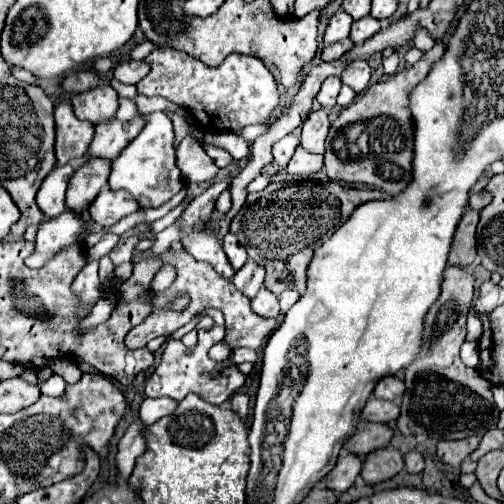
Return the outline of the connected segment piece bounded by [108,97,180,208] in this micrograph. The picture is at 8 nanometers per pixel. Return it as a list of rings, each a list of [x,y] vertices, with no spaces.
[[[120,97],[116,118],[126,122],[136,116],[142,116],[146,120],[146,124],[144,124],[142,132],[136,136],[136,140],[132,140],[130,146],[126,146],[122,150],[122,154],[112,160],[112,172],[110,172],[108,184],[110,184],[110,190],[130,192],[140,202],[142,208],[158,208],[178,192],[170,184],[174,174],[180,174],[178,166],[176,166],[172,120],[164,112],[140,114],[132,100]]]

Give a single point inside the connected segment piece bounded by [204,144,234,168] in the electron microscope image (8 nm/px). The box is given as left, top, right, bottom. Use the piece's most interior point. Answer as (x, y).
(221, 158)

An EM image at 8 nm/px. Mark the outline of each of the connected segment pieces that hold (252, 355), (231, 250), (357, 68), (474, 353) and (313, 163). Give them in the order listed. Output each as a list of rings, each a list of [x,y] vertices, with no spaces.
[[[237,348],[231,352],[230,358],[236,363],[241,364],[243,362],[255,363],[257,360],[256,351],[248,348]]]
[[[228,232],[228,234],[224,236],[224,240],[222,240],[222,246],[224,246],[224,252],[226,252],[226,256],[228,256],[232,268],[234,268],[234,270],[240,270],[240,268],[244,266],[244,262],[248,260],[248,256],[246,256],[246,250],[238,244],[238,238]]]
[[[354,60],[344,68],[340,78],[342,78],[342,84],[348,84],[354,92],[360,94],[370,82],[370,72],[372,68],[368,66],[366,60]]]
[[[464,342],[460,350],[460,358],[466,366],[476,368],[478,366],[478,344],[476,342]]]
[[[298,146],[296,154],[292,156],[292,160],[290,160],[286,170],[288,170],[288,174],[295,177],[307,177],[322,168],[322,160],[324,158],[320,154],[310,154],[310,152],[306,152],[304,148]]]

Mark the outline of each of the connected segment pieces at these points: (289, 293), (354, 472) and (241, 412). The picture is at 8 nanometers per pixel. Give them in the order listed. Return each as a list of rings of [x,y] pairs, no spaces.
[[[284,290],[284,292],[280,294],[280,308],[282,308],[282,312],[288,312],[290,306],[292,306],[298,298],[300,298],[300,294],[298,294],[296,290]]]
[[[356,454],[340,456],[338,464],[330,472],[330,476],[326,476],[326,480],[322,480],[322,484],[326,488],[330,488],[330,490],[346,492],[354,484],[356,476],[360,474],[360,468],[362,468],[362,462],[360,462],[360,458]]]
[[[236,392],[236,394],[230,398],[230,406],[232,406],[232,410],[234,410],[240,418],[246,418],[246,414],[248,414],[248,406],[250,406],[250,400],[248,400],[246,394]]]

